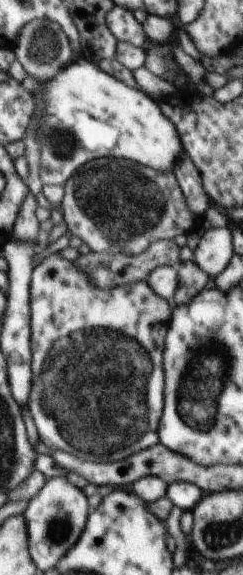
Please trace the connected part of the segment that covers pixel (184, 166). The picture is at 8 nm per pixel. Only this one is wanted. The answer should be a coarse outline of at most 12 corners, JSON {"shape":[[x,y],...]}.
{"shape":[[183,153],[172,172],[189,209],[201,218],[210,195],[199,170]]}

